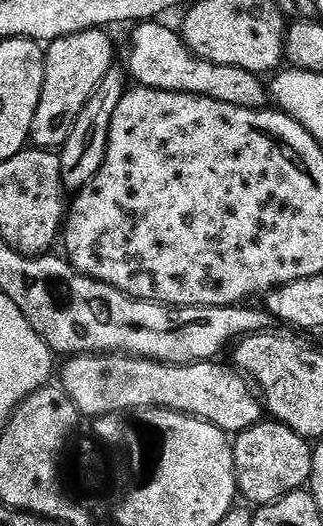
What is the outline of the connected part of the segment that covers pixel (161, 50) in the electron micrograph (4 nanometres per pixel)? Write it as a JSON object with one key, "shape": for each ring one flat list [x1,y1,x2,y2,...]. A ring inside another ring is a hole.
{"shape":[[142,21,132,28,133,40,129,43,128,78,138,86,151,87,171,93,187,93,207,97,211,101,223,101,223,105,235,105,252,111,264,108,267,91,261,88,256,74,247,69,229,65,215,65,200,59,185,46,184,38,176,30,164,27,161,21]]}

